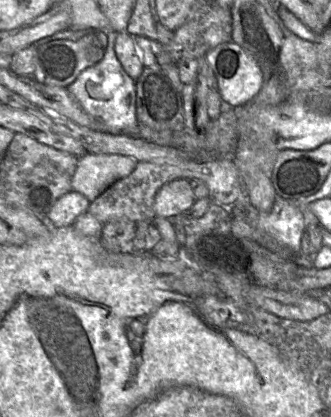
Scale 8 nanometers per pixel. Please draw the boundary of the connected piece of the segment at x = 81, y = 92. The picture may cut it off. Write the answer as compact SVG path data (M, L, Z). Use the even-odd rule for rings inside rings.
M107 30L98 31L98 34L106 34L108 40L102 60L82 71L67 89L88 114L103 123L105 127L103 132L136 136L138 121L135 81L124 71L116 57L114 46L117 33Z

